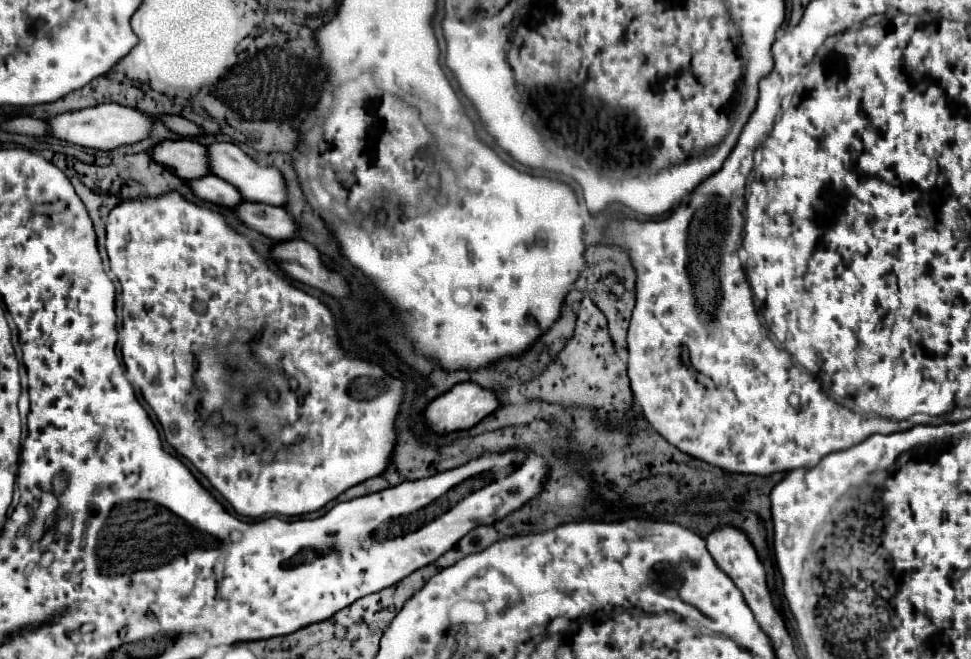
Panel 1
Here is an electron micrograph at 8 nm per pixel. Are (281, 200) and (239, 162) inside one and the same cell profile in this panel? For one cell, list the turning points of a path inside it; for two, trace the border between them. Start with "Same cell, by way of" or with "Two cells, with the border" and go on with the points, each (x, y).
Same cell, by way of (241, 174)

